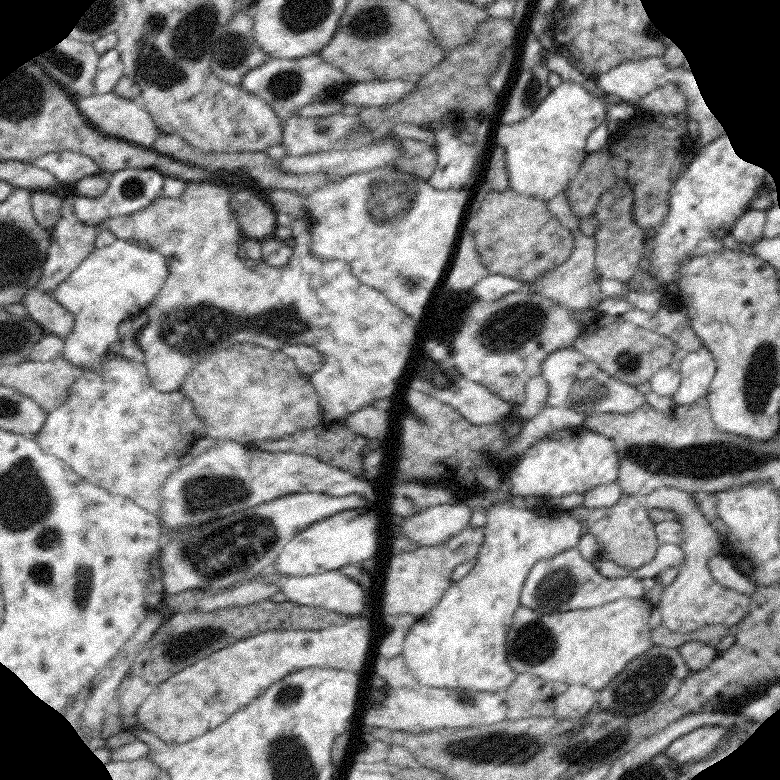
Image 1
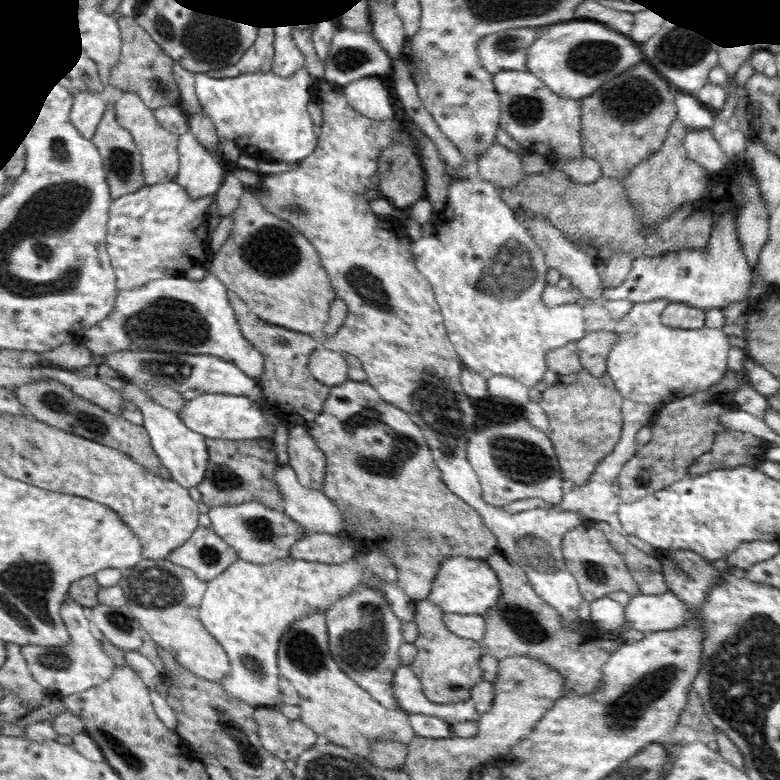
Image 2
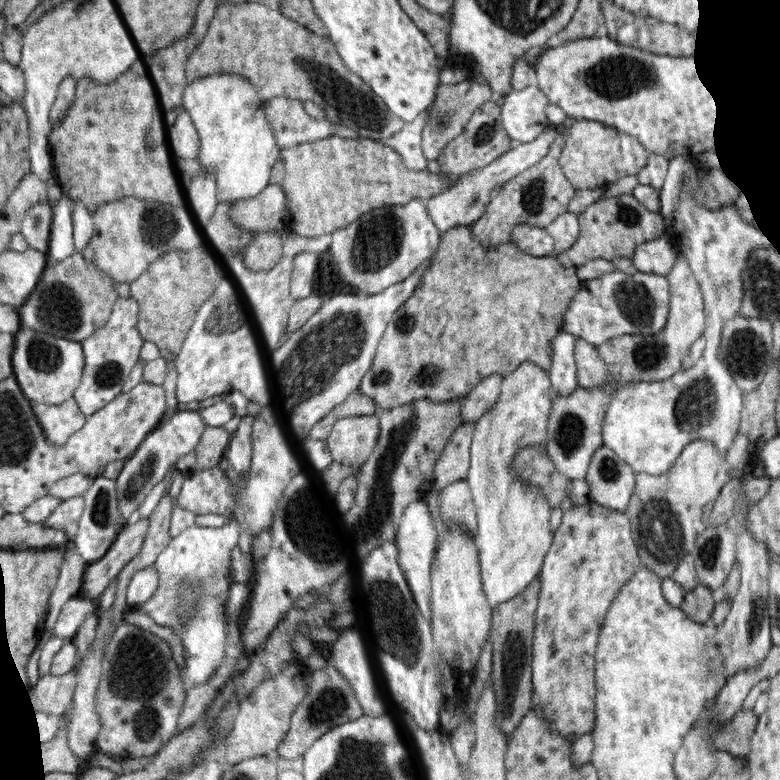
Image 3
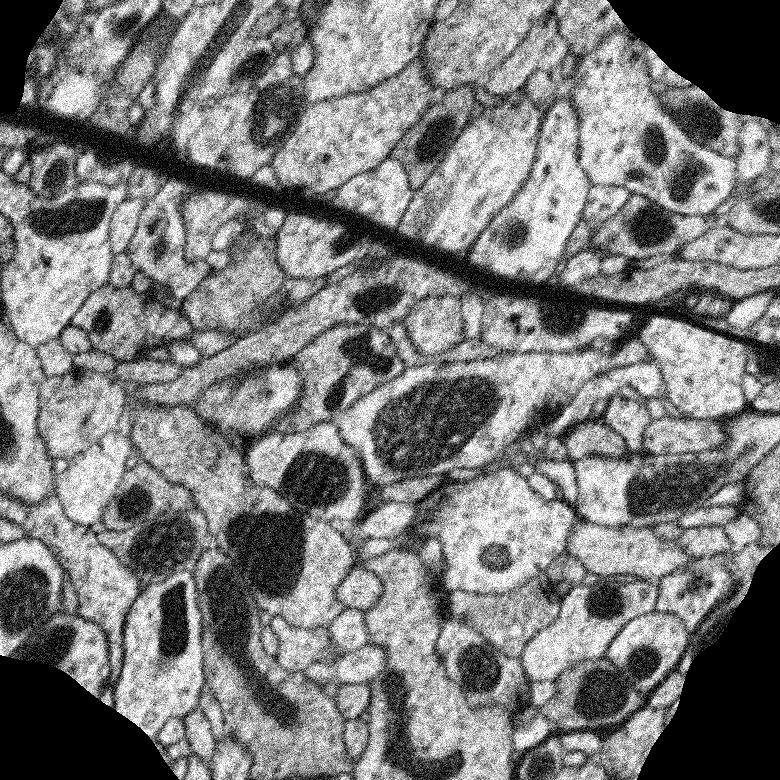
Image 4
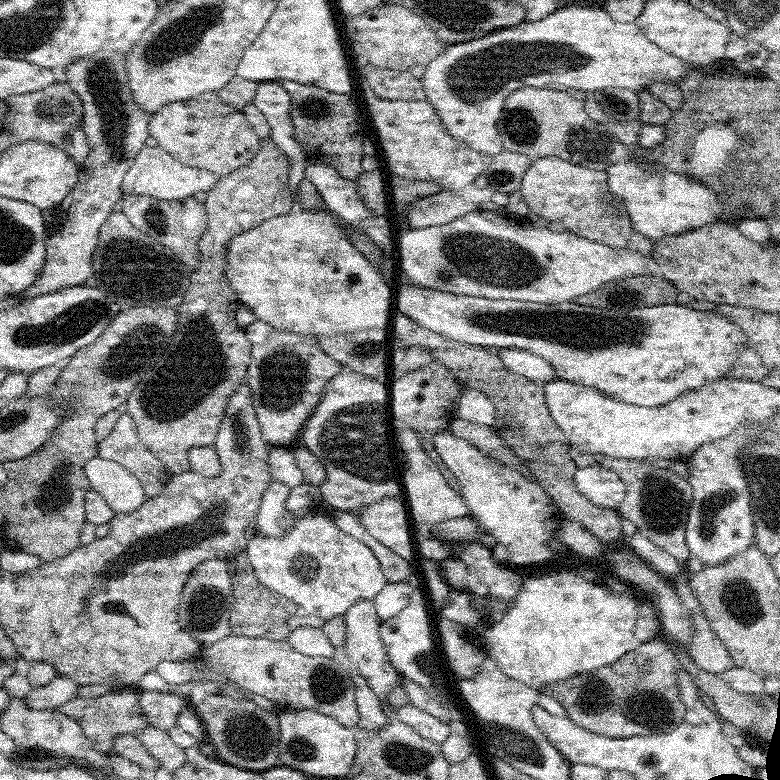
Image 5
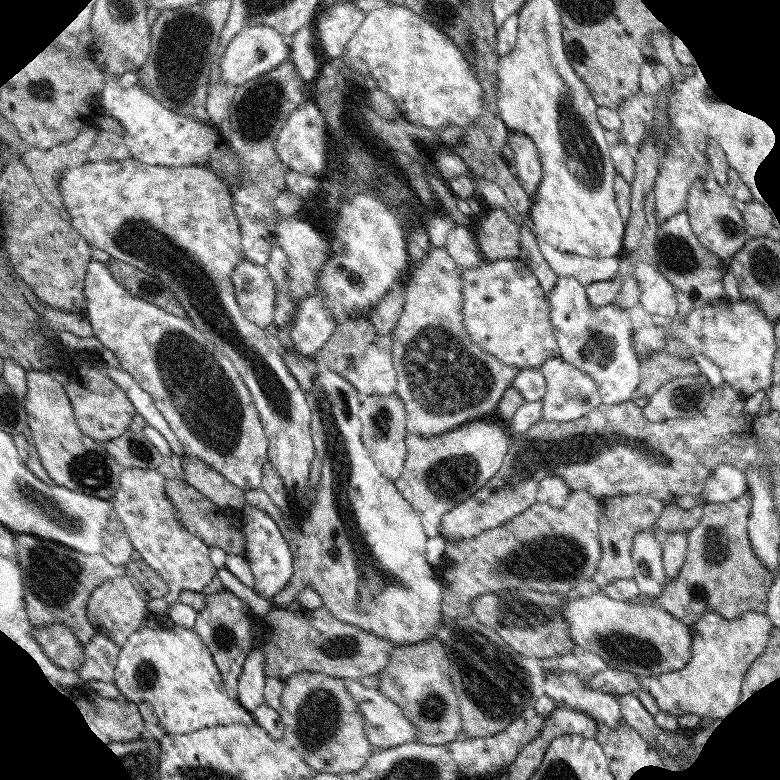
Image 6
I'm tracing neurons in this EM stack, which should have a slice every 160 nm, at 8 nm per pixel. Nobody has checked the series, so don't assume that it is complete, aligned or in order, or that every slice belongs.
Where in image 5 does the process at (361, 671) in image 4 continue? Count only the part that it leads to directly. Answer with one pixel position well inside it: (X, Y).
(121, 490)

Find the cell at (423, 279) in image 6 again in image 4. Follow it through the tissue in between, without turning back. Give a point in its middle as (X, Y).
(425, 421)

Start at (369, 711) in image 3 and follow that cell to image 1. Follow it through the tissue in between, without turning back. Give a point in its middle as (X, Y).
(120, 432)

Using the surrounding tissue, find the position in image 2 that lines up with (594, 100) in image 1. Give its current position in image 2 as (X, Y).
(725, 366)

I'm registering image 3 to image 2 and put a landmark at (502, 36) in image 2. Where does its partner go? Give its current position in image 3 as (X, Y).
(49, 420)

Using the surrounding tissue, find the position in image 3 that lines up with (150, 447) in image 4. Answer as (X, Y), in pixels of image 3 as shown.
(516, 173)

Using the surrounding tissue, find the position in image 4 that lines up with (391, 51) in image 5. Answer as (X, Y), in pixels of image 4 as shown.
(116, 168)

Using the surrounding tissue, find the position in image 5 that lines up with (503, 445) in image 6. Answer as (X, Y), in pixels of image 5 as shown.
(275, 446)

